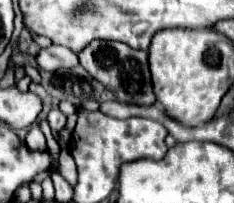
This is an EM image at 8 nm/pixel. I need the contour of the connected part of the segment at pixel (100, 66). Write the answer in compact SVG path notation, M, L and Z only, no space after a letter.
M92 40L84 50L78 54L80 66L92 74L98 82L102 82L112 94L128 104L154 104L154 94L152 94L152 82L150 82L150 72L148 72L148 54L144 50L134 50L126 46L124 42L114 42L114 40Z

